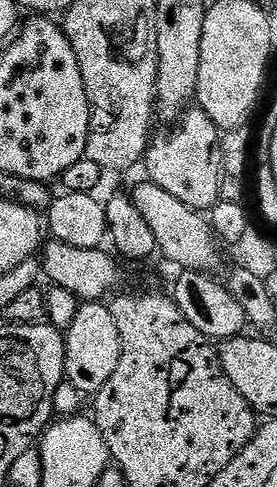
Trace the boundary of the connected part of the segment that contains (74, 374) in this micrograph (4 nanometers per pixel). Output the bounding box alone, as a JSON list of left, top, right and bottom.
[65,302,120,396]

